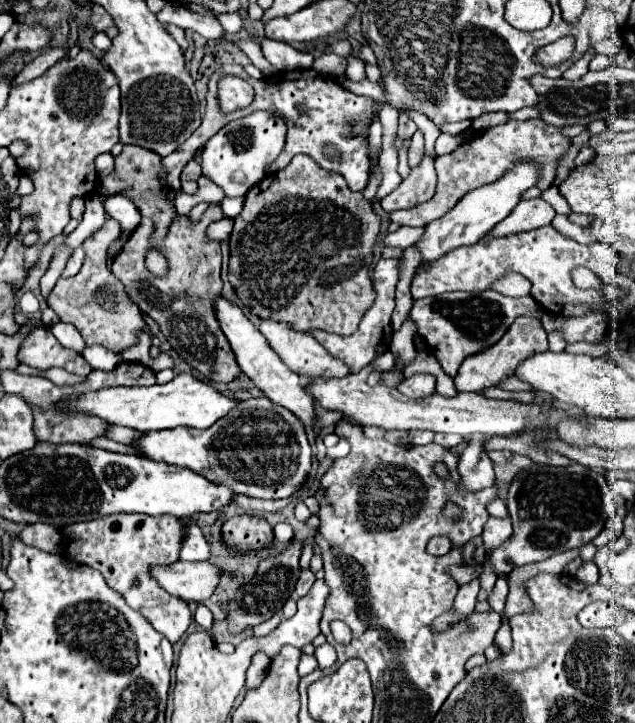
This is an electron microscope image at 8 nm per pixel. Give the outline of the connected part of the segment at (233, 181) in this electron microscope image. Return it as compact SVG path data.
M268 111L232 121L222 127L202 151L202 175L224 189L228 197L244 197L260 179L266 177L266 167L280 155L286 139L286 123Z

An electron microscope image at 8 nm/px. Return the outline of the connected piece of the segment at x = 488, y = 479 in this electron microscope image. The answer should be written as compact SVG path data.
M480 441L470 443L458 461L460 485L464 491L480 491L486 487L494 487L494 469L492 461L486 457L484 447Z

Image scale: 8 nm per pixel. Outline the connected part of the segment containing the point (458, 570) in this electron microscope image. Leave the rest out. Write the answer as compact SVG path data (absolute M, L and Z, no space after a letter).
M450 565L450 567L446 567L446 573L458 583L458 585L464 585L464 583L468 583L468 581L472 581L472 579L476 579L476 577L480 577L480 565L476 565L476 567L466 567L466 565Z

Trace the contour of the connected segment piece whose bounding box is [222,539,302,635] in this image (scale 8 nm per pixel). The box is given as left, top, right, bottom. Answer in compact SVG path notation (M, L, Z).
M296 539L290 541L282 553L260 561L254 577L246 581L242 587L238 587L238 591L228 601L222 603L222 611L226 613L230 633L236 635L236 633L242 633L244 629L252 629L254 625L268 621L278 611L278 607L288 601L298 581L300 553L302 553L302 543Z

